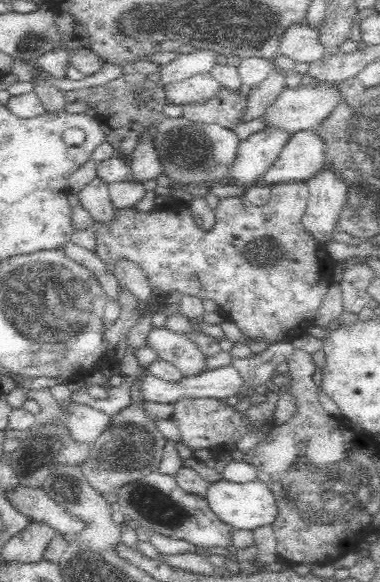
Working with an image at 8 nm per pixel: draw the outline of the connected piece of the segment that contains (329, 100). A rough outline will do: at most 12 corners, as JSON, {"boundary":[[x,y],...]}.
{"boundary":[[311,78],[267,109],[270,125],[294,134],[327,119],[342,81]]}

